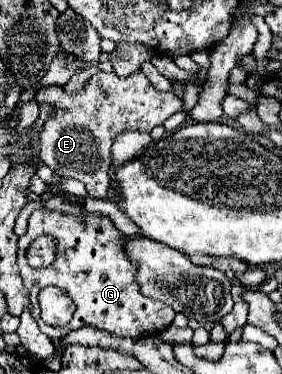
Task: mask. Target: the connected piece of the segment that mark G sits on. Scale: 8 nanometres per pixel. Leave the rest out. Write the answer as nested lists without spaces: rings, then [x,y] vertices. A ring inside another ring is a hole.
[[[44,208],[42,210],[34,210],[32,216],[30,216],[30,220],[28,220],[28,232],[20,236],[20,240],[18,240],[18,266],[20,266],[20,276],[24,280],[24,286],[26,286],[28,294],[30,294],[30,310],[32,310],[32,316],[38,320],[40,330],[46,336],[50,336],[52,340],[64,338],[70,330],[52,328],[52,326],[44,324],[38,318],[38,292],[44,286],[56,286],[56,288],[64,290],[74,300],[74,304],[76,304],[76,316],[72,318],[72,330],[82,328],[82,326],[94,326],[94,328],[100,328],[100,330],[108,330],[108,332],[112,332],[116,336],[136,338],[136,336],[160,334],[174,320],[174,310],[170,306],[166,306],[166,304],[162,304],[158,300],[150,300],[150,298],[146,298],[146,296],[140,294],[140,286],[134,280],[136,266],[128,260],[128,256],[124,252],[124,236],[114,228],[114,224],[110,222],[108,216],[88,214],[86,220],[78,220],[76,216],[62,214],[62,212],[58,211],[44,210]],[[40,234],[52,234],[56,238],[56,248],[58,250],[64,250],[64,268],[40,268],[38,270],[38,268],[30,268],[28,266],[28,262],[26,262],[26,248]]]

